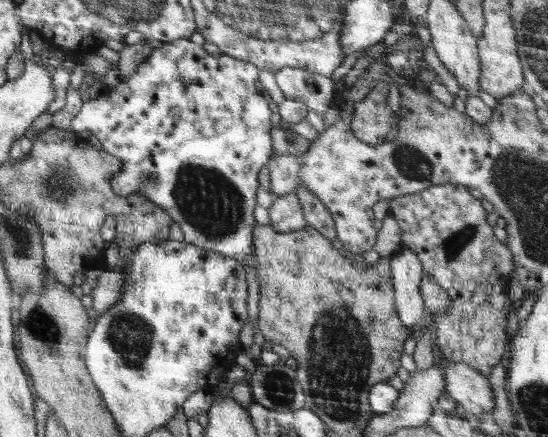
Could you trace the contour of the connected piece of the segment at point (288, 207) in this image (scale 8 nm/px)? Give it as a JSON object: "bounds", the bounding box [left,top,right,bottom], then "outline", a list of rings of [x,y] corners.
{"bounds":[268,193,308,233],"outline":[[[296,193],[274,198],[268,208],[270,223],[274,230],[280,233],[300,231],[308,226],[301,201]]]}

